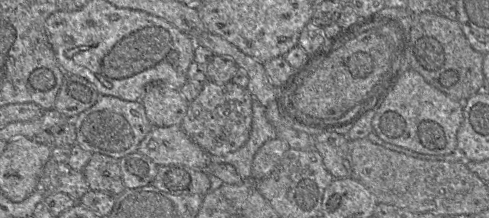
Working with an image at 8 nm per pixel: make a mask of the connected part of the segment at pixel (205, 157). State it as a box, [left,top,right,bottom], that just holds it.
[138,125,211,170]

